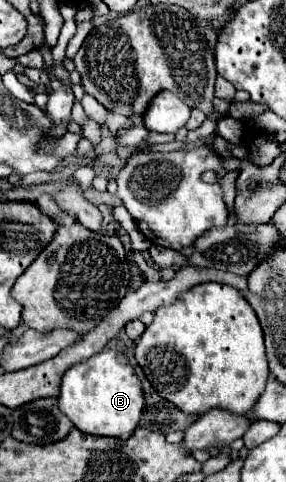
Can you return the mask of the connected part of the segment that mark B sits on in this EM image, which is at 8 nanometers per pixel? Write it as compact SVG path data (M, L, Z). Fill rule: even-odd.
M103 349L91 359L75 363L75 367L65 371L57 401L59 409L73 421L73 425L81 433L119 439L131 437L145 405L141 381L135 375L135 369L129 365L127 357L115 349Z

